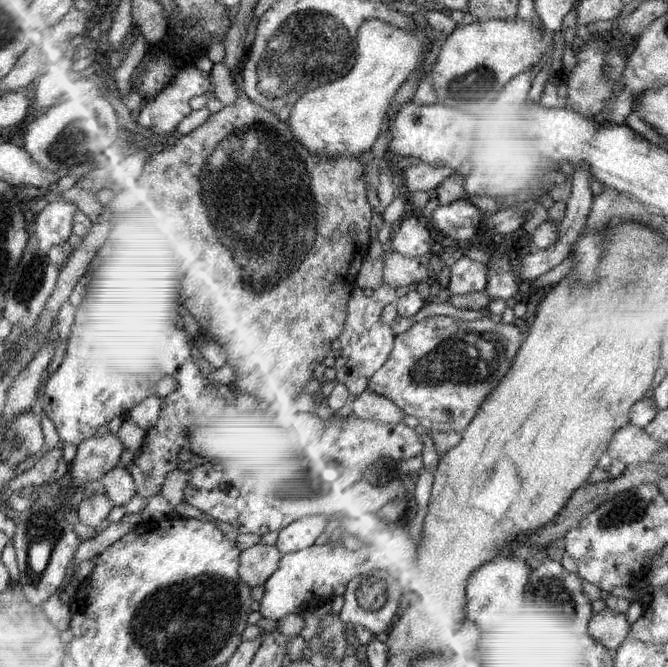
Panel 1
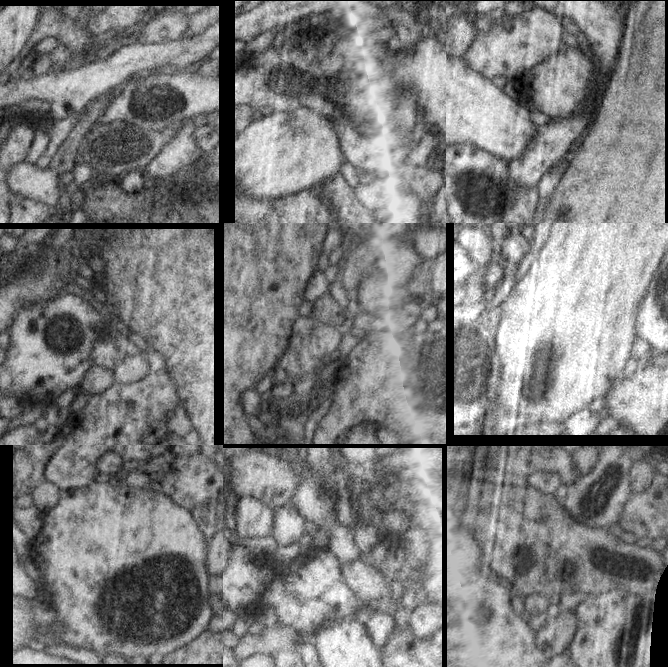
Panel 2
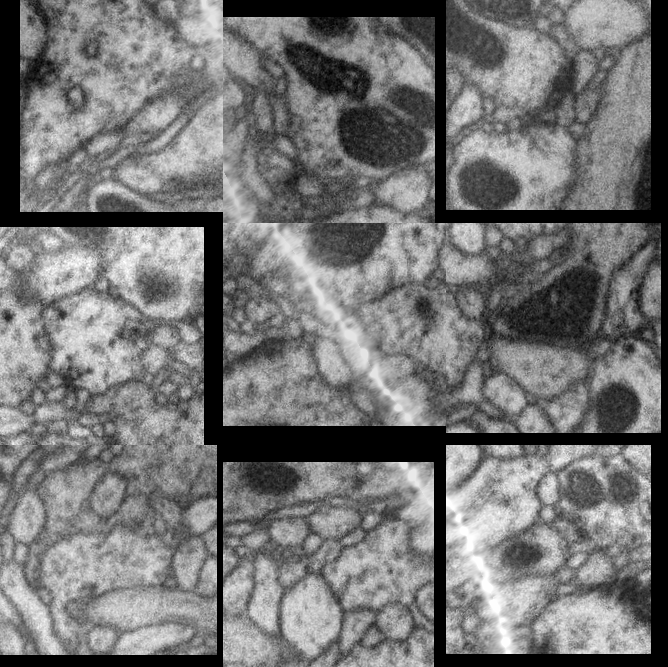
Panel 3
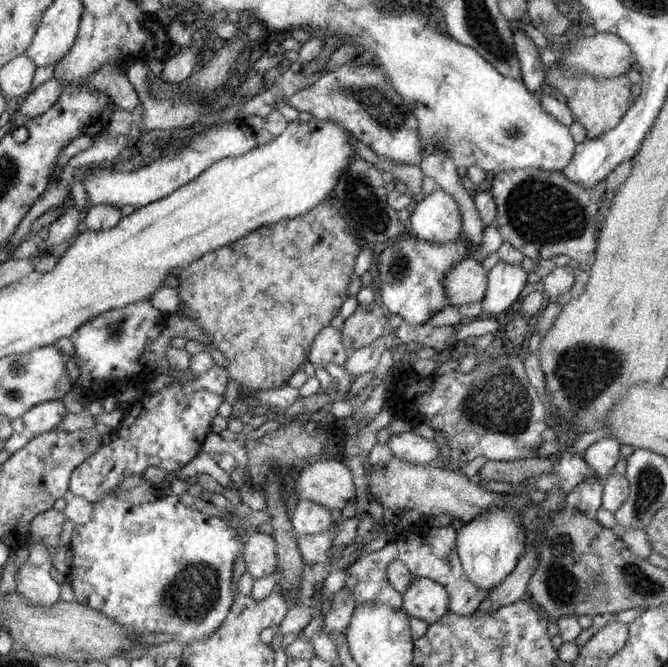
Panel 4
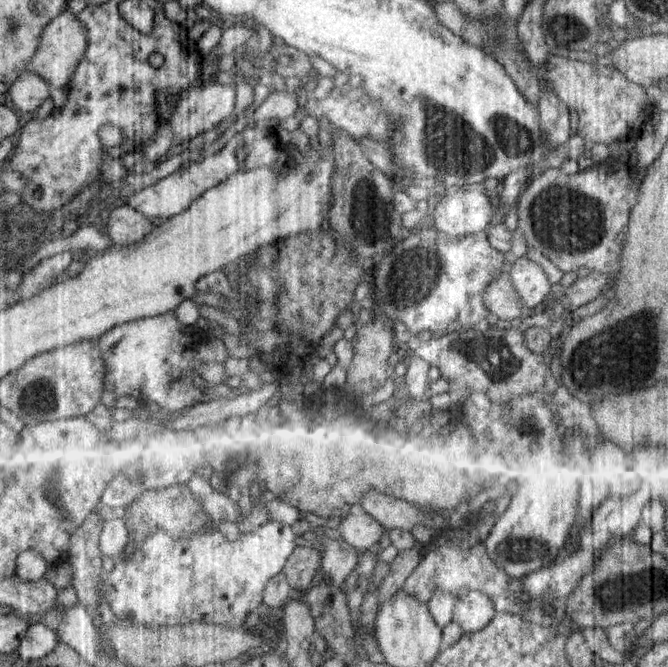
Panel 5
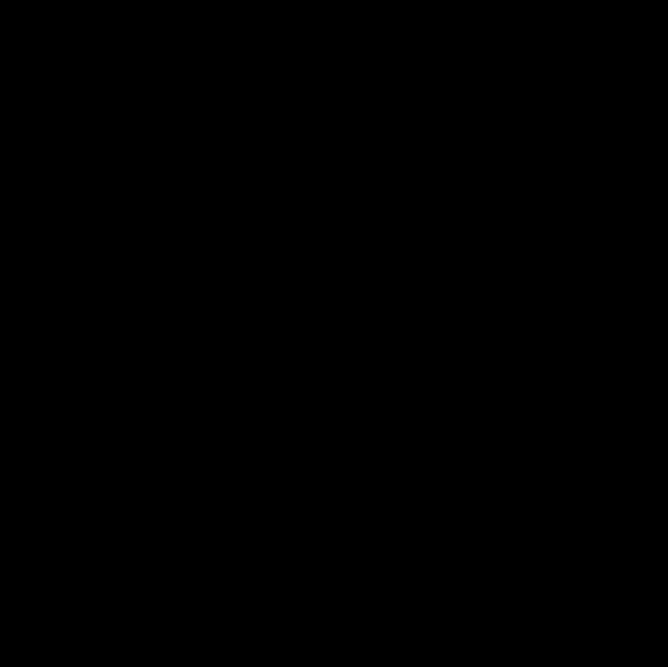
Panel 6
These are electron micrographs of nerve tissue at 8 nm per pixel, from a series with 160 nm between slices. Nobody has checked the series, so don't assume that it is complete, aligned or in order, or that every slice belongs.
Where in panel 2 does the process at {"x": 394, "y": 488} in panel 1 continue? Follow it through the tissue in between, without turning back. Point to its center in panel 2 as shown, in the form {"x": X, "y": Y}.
{"x": 290, "y": 525}

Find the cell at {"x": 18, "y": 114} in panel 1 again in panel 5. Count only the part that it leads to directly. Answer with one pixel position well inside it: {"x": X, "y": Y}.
{"x": 27, "y": 93}

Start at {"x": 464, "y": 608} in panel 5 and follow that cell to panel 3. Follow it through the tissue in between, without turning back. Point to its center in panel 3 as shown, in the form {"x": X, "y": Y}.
{"x": 394, "y": 623}

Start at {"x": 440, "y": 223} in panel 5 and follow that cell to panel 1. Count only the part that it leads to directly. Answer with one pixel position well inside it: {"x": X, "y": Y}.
{"x": 413, "y": 239}

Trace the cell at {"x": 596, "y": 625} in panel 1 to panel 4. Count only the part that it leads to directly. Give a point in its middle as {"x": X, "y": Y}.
{"x": 609, "y": 640}

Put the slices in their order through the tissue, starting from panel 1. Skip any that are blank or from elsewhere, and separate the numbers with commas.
1, 2, 4, 5, 3

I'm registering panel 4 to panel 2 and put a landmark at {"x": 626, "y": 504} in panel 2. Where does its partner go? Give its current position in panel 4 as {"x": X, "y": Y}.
{"x": 667, "y": 526}

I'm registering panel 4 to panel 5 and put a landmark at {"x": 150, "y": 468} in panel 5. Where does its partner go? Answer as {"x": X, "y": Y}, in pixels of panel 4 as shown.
{"x": 117, "y": 461}

